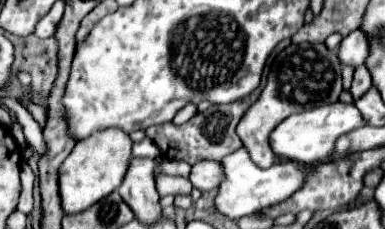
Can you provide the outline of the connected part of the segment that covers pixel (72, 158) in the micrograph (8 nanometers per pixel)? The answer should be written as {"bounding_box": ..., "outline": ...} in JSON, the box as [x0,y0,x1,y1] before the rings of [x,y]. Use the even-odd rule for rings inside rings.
{"bounding_box":[60,127,132,213],"outline":[[[108,127],[104,131],[96,131],[90,137],[76,143],[68,159],[60,169],[60,197],[64,213],[78,213],[94,205],[96,201],[110,195],[122,183],[130,159],[132,159],[132,139],[128,133],[116,127]]]}

